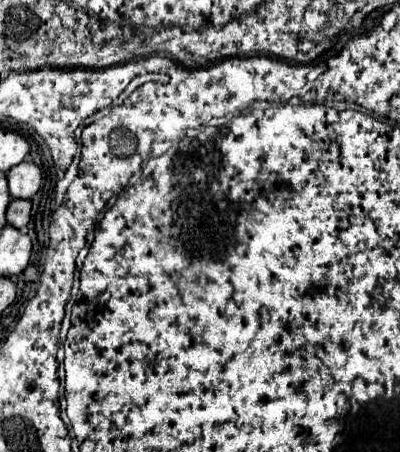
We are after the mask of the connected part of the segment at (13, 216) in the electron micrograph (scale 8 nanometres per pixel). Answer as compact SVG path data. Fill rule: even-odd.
M13 199L7 207L7 223L11 227L23 229L31 217L31 203L27 199Z

